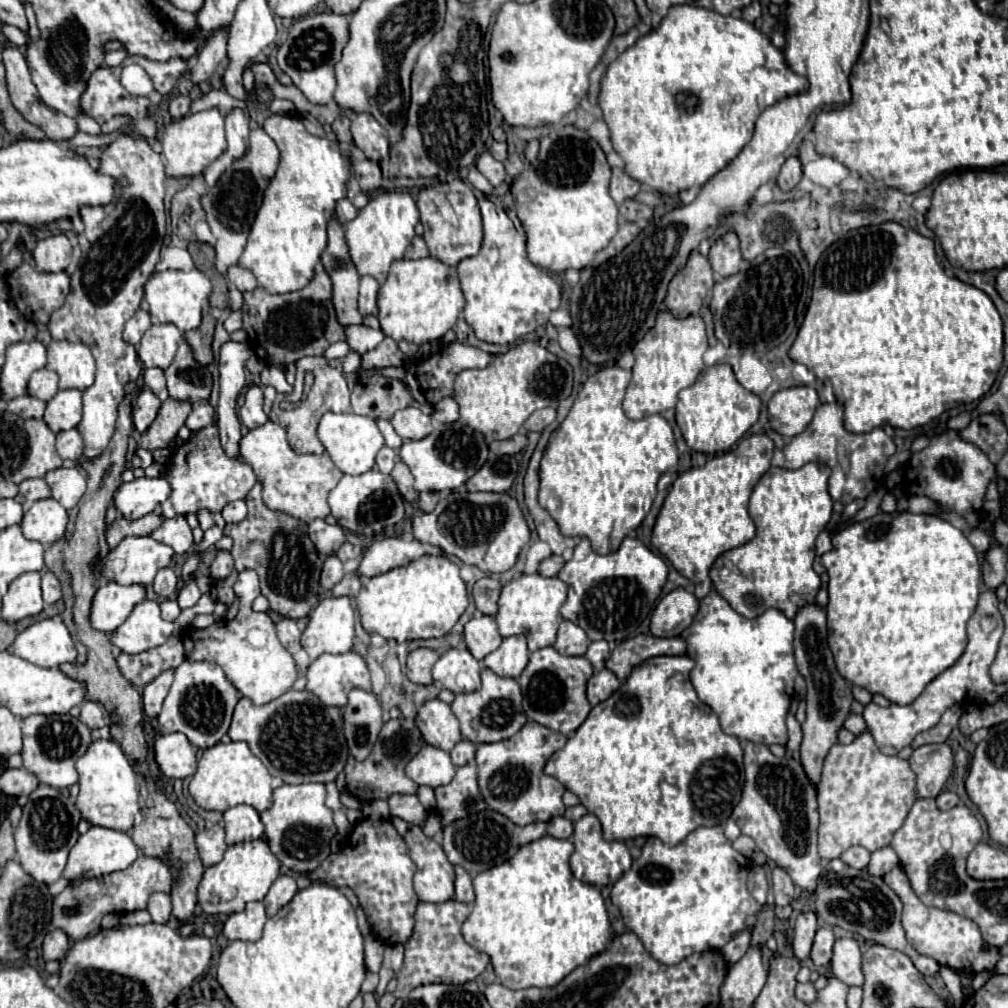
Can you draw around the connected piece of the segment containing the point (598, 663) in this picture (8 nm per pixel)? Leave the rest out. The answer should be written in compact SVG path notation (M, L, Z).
M593 641L585 653L585 657L591 661L595 671L601 671L605 667L605 661L609 655L611 655L611 651L609 651L607 641Z

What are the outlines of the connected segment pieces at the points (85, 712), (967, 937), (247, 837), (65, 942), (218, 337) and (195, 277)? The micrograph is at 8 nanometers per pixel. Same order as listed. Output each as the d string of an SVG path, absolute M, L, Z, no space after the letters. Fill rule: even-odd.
M85 701L81 707L81 715L79 719L89 727L89 729L101 729L105 725L109 725L107 721L107 711L95 703L95 701Z
M901 865L893 867L889 873L885 873L885 883L899 895L903 903L903 929L907 933L907 941L923 955L933 957L939 965L951 967L957 973L963 975L977 975L983 971L995 971L997 961L1001 959L1001 951L995 945L987 945L981 937L981 931L975 921L953 913L953 911L943 911L935 907L927 907L919 901L915 891L909 885L909 879Z
M237 805L223 813L225 821L225 841L227 845L235 845L241 841L253 841L263 837L263 823L259 813L251 805Z
M53 929L51 933L47 933L45 941L43 941L43 957L45 959L63 959L67 955L69 949L69 937L63 929Z
M218 321L216 324L214 339L212 343L212 351L215 361L219 359L220 347L230 339L229 333L224 329L223 322Z
M169 269L169 271L153 273L153 277L145 285L145 299L149 303L149 313L153 319L157 317L159 323L173 323L185 333L201 325L201 309L203 303L209 299L211 291L213 291L211 281L199 269L191 269L191 271Z

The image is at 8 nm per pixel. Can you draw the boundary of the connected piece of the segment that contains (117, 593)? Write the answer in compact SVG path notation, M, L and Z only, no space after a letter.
M109 581L95 593L91 607L91 625L103 633L113 633L133 611L137 603L145 599L143 585L119 585Z

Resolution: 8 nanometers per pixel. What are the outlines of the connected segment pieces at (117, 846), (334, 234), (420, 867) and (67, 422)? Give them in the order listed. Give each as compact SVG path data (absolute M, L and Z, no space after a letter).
M93 825L85 835L79 837L77 845L71 849L69 861L67 861L67 867L65 867L65 877L67 877L69 881L77 881L77 879L83 877L83 875L87 875L87 877L107 875L107 873L125 869L125 867L131 865L137 857L139 857L139 847L133 843L133 839L131 839L129 833Z
M337 219L329 221L327 235L329 235L329 243L321 255L321 261L333 281L333 305L337 311L337 321L343 327L363 325L363 315L357 309L359 275L349 259L343 227Z
M393 817L391 819L395 829L399 831L399 835L405 839L407 843L407 851L409 851L409 857L415 861L417 865L417 873L415 873L415 879L413 879L413 887L415 887L415 893L419 897L419 901L429 901L429 903L443 903L443 901L449 901L453 895L455 895L455 889L453 889L453 881L455 881L455 869L453 865L447 861L441 845L427 837L417 825L411 825L399 817Z
M65 389L59 391L45 409L43 421L53 433L75 429L81 421L81 391Z

